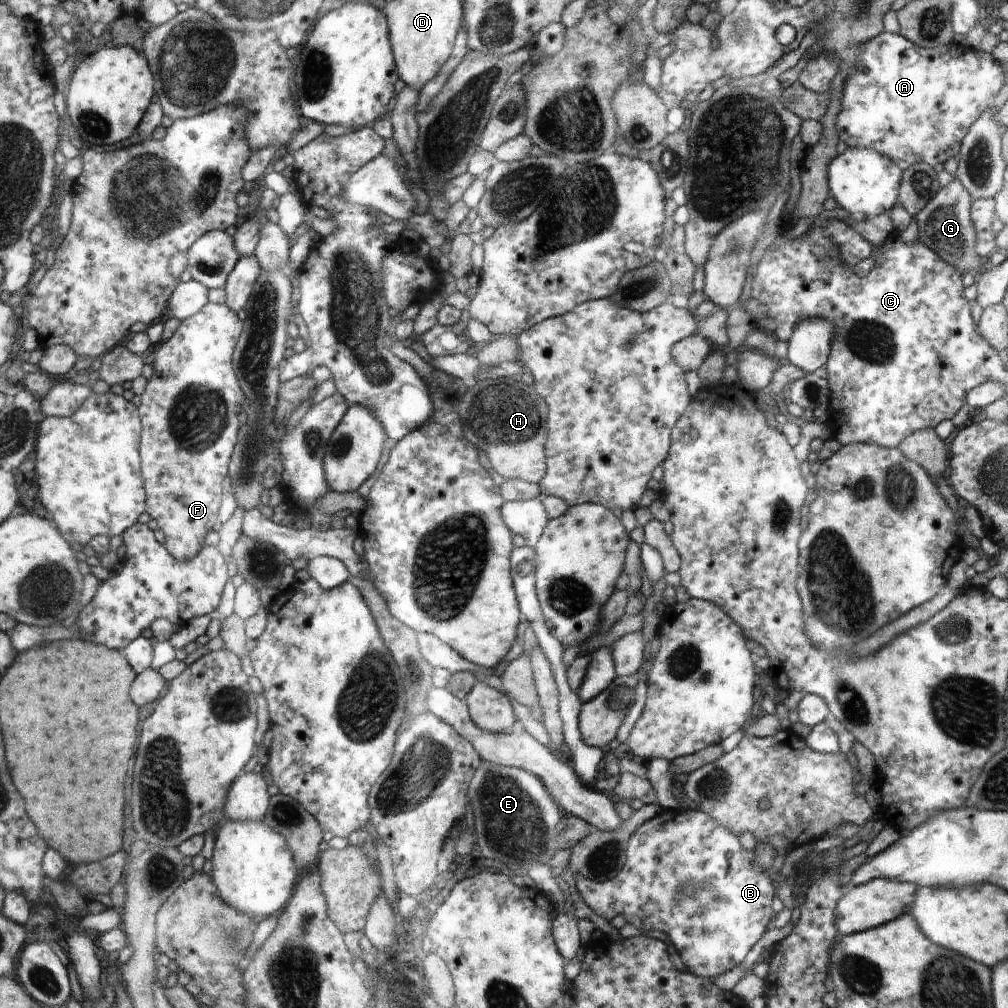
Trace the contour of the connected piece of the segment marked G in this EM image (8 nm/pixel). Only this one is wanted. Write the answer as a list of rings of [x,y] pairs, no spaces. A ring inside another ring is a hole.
[[[943,170],[937,175],[940,190],[914,216],[919,228],[919,242],[932,249],[949,265],[963,273],[970,270],[980,271],[985,267],[986,263],[978,256],[975,249],[977,234],[971,219],[971,202],[973,198],[962,186],[962,183],[955,178],[955,174]]]

